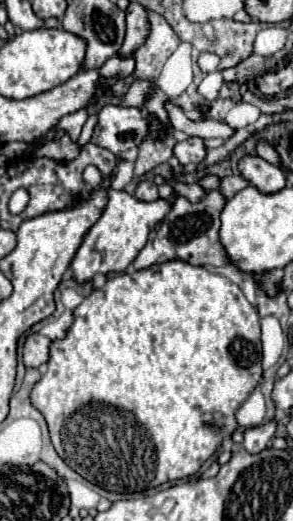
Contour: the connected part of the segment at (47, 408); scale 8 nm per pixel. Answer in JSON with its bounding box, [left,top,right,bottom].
[31,261,263,493]

